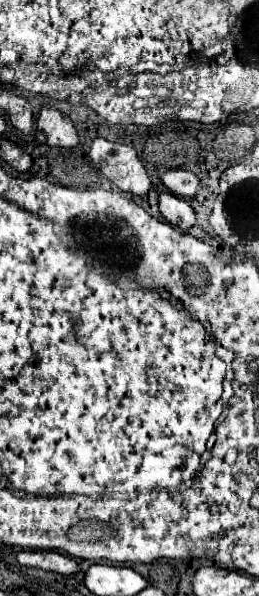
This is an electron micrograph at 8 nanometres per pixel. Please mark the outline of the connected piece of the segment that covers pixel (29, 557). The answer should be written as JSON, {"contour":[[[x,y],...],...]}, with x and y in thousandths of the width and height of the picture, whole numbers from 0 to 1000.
{"contour":[[[77,924],[69,945],[100,951],[147,951],[147,955],[239,961],[239,965],[286,965],[309,958],[293,938],[216,924]]]}

